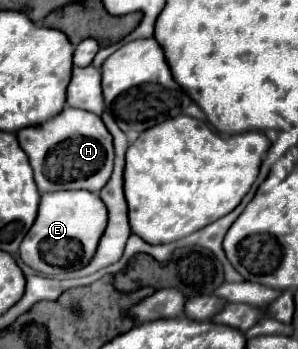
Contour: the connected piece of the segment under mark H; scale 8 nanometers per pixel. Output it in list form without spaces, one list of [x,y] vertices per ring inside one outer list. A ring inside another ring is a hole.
[[[66,106],[60,114],[38,126],[28,126],[16,132],[22,150],[30,158],[34,170],[34,182],[40,192],[54,190],[88,190],[98,194],[110,174],[114,162],[112,136],[106,130],[100,116]]]

